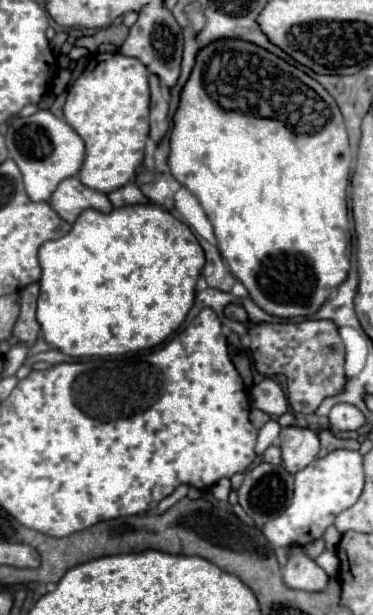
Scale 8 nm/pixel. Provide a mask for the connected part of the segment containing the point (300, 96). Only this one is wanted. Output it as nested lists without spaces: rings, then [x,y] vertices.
[[[218,40],[208,44],[200,50],[196,58],[196,66],[192,70],[190,80],[186,82],[180,94],[180,106],[174,116],[174,128],[170,134],[170,170],[174,178],[188,188],[198,202],[202,204],[208,220],[214,226],[214,234],[218,240],[218,250],[222,258],[228,262],[228,268],[234,278],[238,278],[250,298],[268,314],[278,318],[296,318],[296,316],[312,316],[318,308],[332,296],[332,290],[338,288],[348,272],[350,272],[350,258],[348,258],[348,244],[350,244],[350,222],[348,222],[348,202],[346,202],[346,188],[350,178],[350,144],[348,134],[344,128],[342,114],[334,102],[334,98],[308,74],[294,68],[286,60],[266,52],[264,48],[242,42],[242,40]]]

